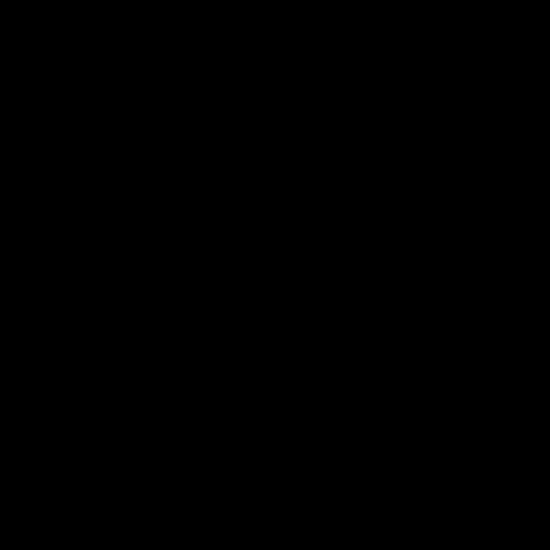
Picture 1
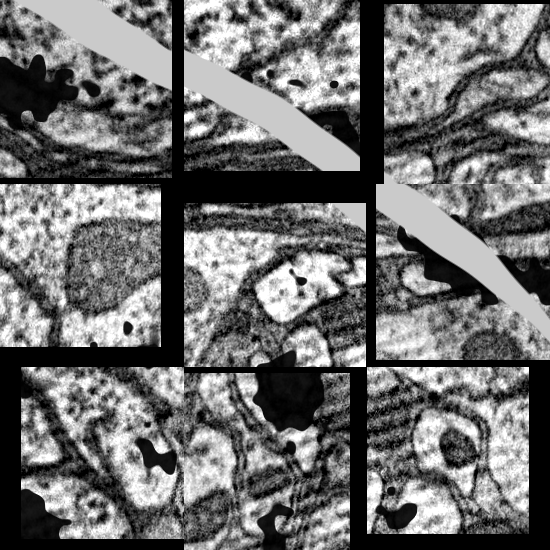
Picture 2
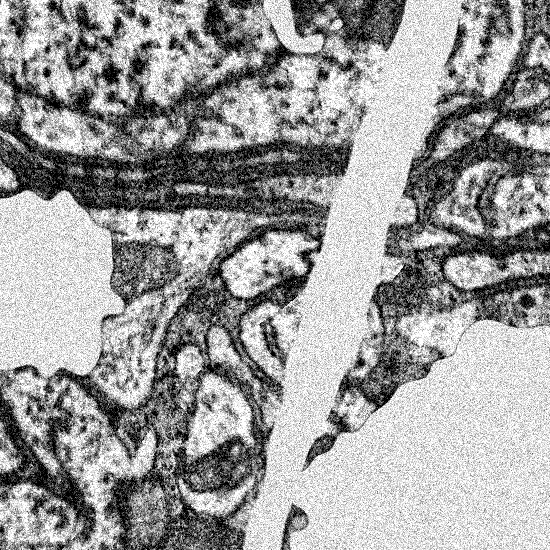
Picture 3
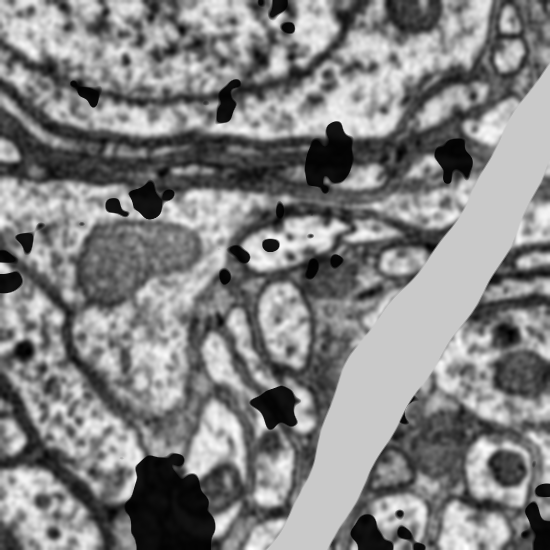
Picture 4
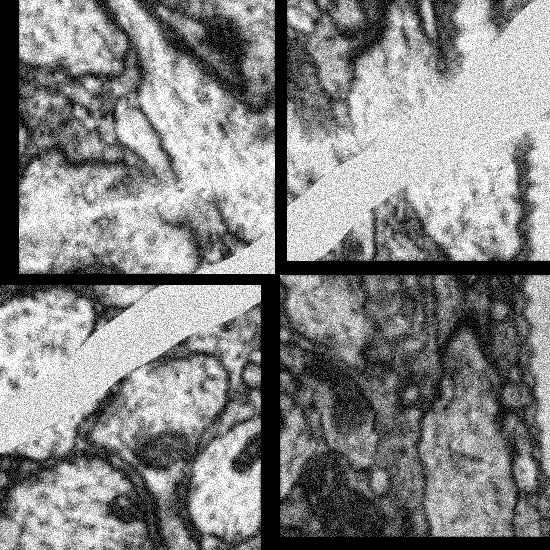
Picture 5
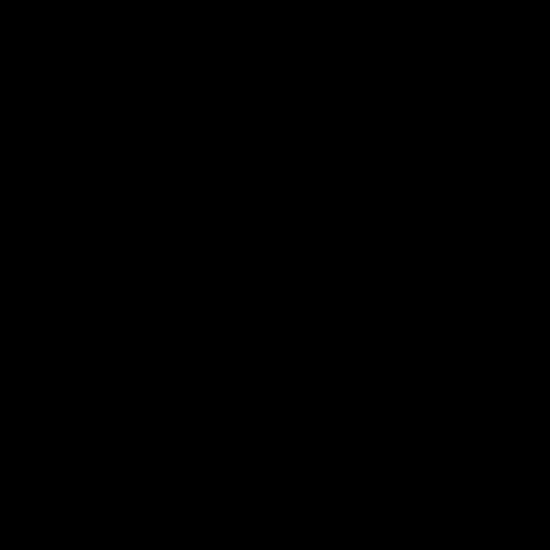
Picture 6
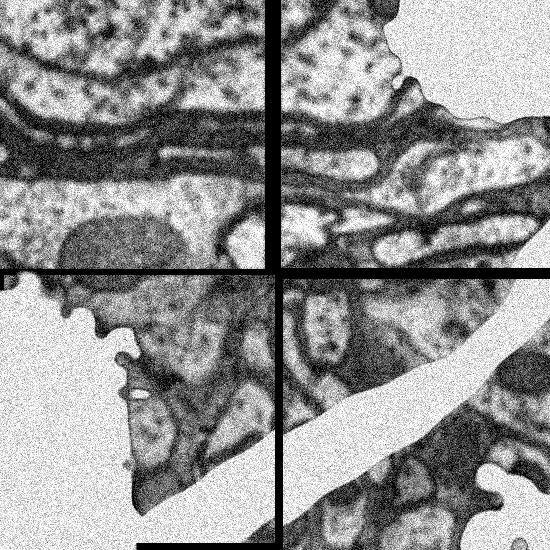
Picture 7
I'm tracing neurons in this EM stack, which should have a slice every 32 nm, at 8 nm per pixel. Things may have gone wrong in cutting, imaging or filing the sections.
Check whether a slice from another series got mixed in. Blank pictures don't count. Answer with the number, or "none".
5

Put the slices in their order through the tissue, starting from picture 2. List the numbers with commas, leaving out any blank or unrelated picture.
2, 3, 7, 4

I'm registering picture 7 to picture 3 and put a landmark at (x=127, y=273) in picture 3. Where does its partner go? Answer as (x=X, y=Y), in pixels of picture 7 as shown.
(x=123, y=247)

